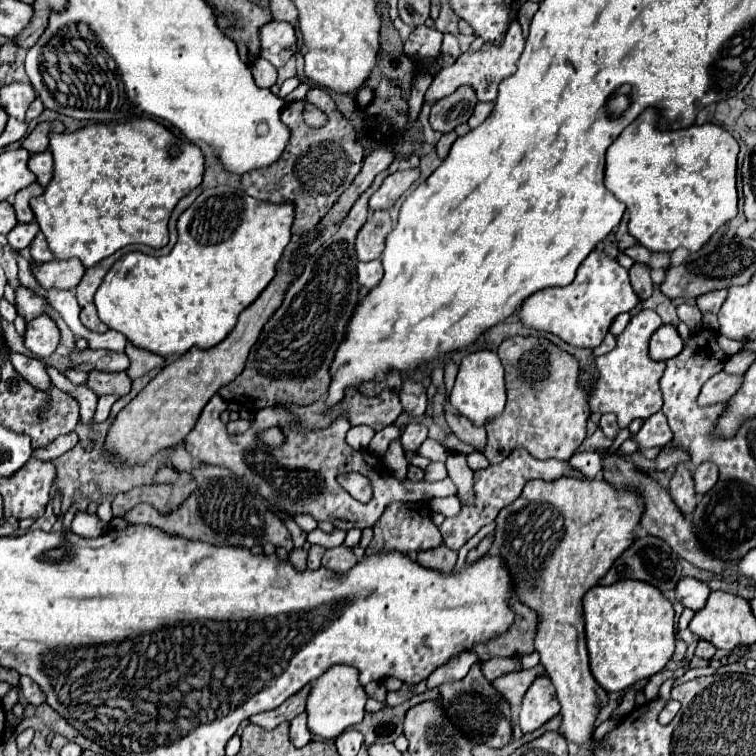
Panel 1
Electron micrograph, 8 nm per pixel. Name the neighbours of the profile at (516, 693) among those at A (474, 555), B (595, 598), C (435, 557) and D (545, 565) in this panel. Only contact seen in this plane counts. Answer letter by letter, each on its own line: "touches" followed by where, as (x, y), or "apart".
A: apart
B: apart
C: apart
D: touches (543, 667)

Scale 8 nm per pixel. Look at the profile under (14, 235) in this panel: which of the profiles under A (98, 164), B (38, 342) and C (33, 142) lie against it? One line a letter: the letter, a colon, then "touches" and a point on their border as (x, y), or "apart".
A: touches (37, 225)
B: apart
C: apart

